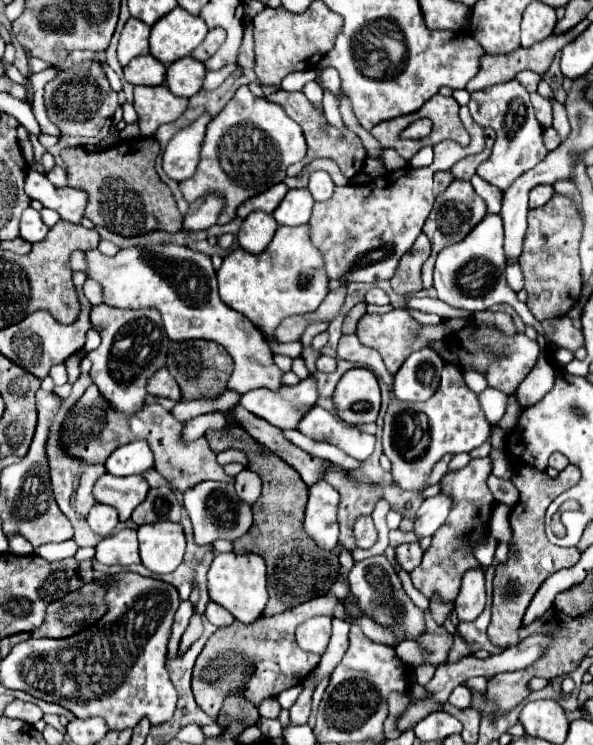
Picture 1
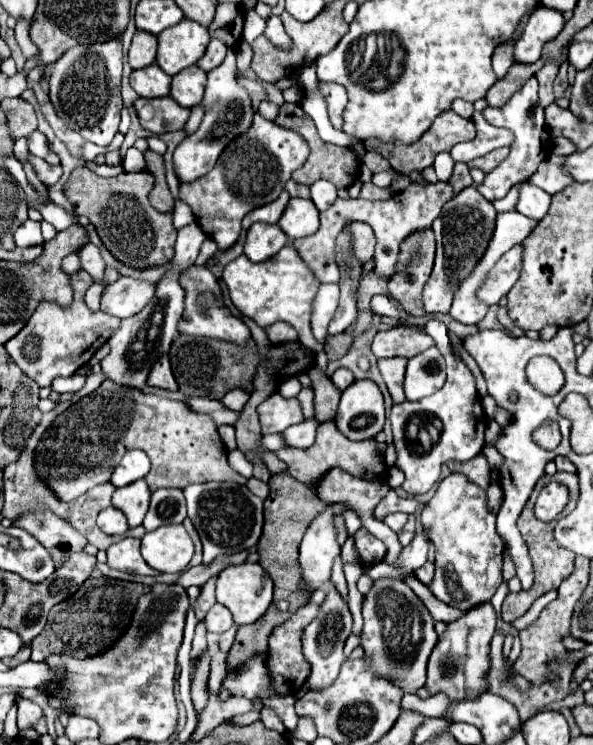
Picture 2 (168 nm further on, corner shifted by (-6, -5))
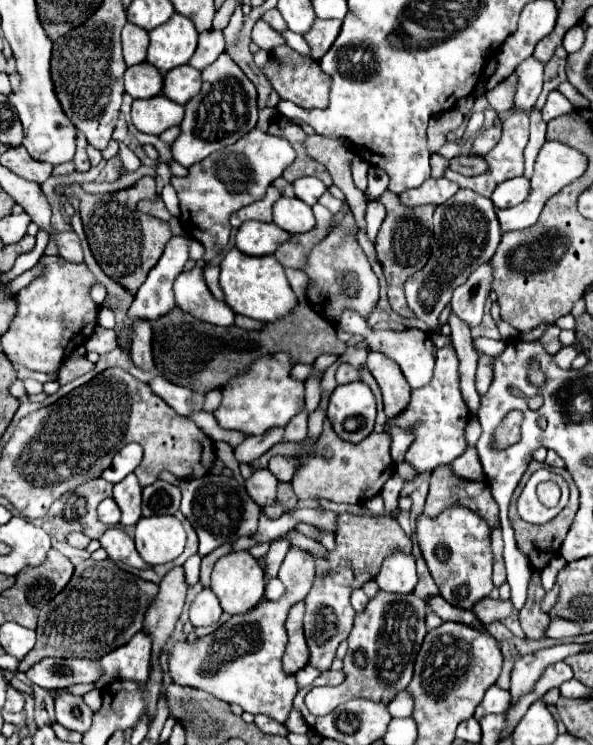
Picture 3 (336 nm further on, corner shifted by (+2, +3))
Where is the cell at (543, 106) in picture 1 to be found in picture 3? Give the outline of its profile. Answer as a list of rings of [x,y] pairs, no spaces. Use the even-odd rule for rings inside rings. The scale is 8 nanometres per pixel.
[[[554,90],[548,94],[548,100],[542,108],[542,118],[544,118],[544,122],[550,122],[552,118],[572,114],[572,112],[574,112],[574,106],[558,90]]]

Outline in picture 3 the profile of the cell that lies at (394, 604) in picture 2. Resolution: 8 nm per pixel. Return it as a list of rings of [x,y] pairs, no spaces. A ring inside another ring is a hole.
[[[378,590],[378,594],[368,600],[366,608],[354,618],[354,628],[348,636],[348,652],[344,656],[346,680],[340,686],[320,688],[320,692],[314,692],[312,688],[306,694],[308,710],[312,714],[324,716],[332,712],[338,704],[358,696],[378,702],[390,702],[396,692],[404,690],[412,680],[416,652],[420,650],[420,644],[428,632],[424,616],[426,602],[420,600],[414,592],[392,594]]]

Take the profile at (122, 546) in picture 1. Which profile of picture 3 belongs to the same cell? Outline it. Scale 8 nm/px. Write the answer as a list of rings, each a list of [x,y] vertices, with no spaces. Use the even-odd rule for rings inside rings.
[[[120,526],[106,530],[100,536],[100,544],[108,552],[108,558],[114,562],[124,562],[124,564],[136,566],[136,568],[152,568],[140,558],[140,554],[134,548],[134,540]]]

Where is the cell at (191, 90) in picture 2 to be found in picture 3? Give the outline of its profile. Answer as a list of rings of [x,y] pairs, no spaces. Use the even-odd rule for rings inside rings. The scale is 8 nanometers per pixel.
[[[176,66],[164,76],[164,96],[178,104],[186,104],[190,98],[194,98],[200,92],[202,78],[200,70],[192,66]]]

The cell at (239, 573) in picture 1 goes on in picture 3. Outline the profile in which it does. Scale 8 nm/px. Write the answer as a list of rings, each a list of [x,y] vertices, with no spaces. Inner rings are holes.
[[[230,552],[226,556],[222,556],[212,570],[212,584],[210,590],[218,596],[222,610],[228,612],[230,616],[234,614],[246,614],[248,610],[252,610],[264,596],[264,570],[258,564],[256,558],[252,558],[248,552]]]

